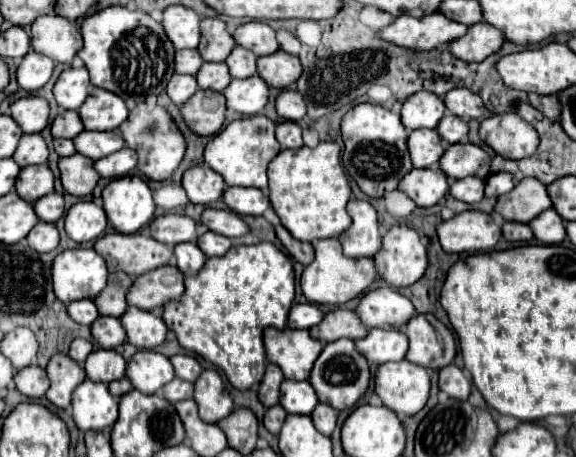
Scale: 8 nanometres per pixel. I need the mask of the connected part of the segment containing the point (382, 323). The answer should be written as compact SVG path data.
M391 287L367 291L355 311L369 329L399 329L415 315L413 303Z

